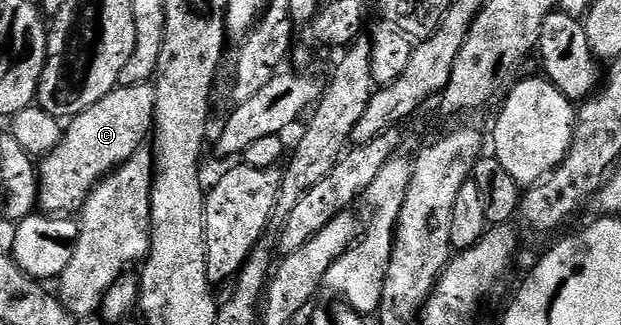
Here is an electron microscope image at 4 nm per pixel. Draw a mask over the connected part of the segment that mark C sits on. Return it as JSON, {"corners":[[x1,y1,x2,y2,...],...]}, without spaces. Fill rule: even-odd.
{"corners":[[152,84,121,85,112,89,95,107,87,107,78,117,72,118,64,126,61,142,46,157,39,161,39,184,37,200,40,208,50,215,73,215,85,205,91,191,103,178,118,169,124,161,129,161,146,144,153,131,153,108,156,88]]}

